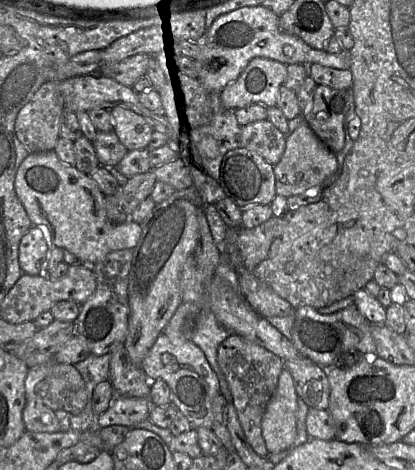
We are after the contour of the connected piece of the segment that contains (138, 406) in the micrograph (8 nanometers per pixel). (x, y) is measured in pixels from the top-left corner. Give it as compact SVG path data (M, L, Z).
M114 391L110 407L96 418L100 428L110 425L125 425L133 427L149 418L150 408L154 404L148 397L121 396Z

